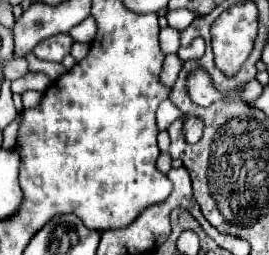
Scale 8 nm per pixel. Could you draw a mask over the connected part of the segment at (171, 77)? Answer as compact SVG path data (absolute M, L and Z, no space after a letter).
M167 55L165 57L165 63L163 63L163 73L161 73L161 81L165 83L165 85L173 85L175 83L175 79L177 79L177 75L179 75L179 71L181 71L181 67L183 67L183 61L179 59L179 55Z

